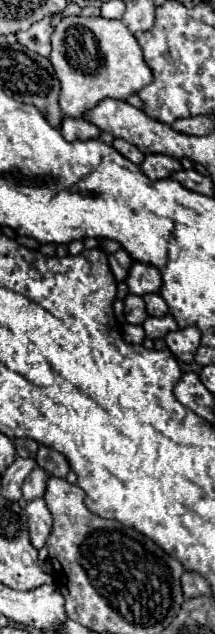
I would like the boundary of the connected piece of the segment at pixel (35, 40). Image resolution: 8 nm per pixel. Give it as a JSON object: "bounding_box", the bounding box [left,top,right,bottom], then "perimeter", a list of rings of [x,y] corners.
{"bounding_box":[17,18,53,56],"perimeter":[[[45,18],[45,20],[33,24],[29,30],[19,32],[17,34],[19,44],[23,44],[25,48],[29,48],[29,50],[33,50],[41,56],[49,56],[49,52],[51,52],[49,38],[51,38],[51,32],[53,32],[53,26],[49,22],[51,22],[51,18]]]}

